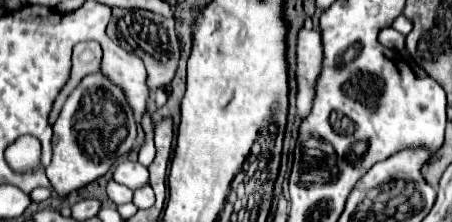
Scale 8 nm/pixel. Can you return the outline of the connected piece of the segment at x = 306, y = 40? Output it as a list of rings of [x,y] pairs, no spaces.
[[[301,28],[297,34],[297,114],[305,118],[309,114],[309,104],[313,100],[313,82],[317,80],[321,68],[321,34],[317,30]]]

